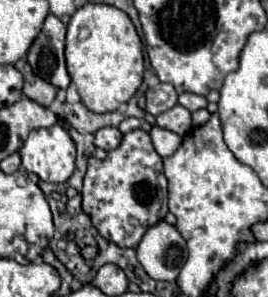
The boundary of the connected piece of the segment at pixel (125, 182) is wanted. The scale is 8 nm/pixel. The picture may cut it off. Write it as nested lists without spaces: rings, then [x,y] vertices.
[[[132,130],[124,134],[116,150],[96,148],[88,160],[88,172],[82,188],[82,210],[92,218],[94,228],[110,242],[122,248],[136,248],[144,232],[160,220],[162,198],[158,194],[158,174],[162,158],[156,154],[150,134]]]

